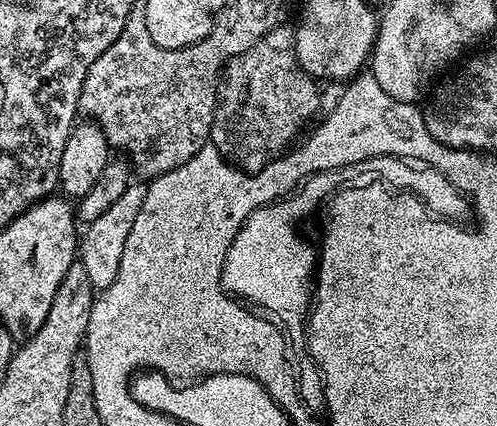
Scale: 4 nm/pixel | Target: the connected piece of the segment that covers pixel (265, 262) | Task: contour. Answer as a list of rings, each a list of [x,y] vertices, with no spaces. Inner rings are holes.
[[[380,155],[378,159],[366,159],[337,171],[322,171],[319,175],[310,176],[298,188],[294,197],[284,197],[258,207],[244,221],[233,245],[229,245],[227,250],[221,276],[227,294],[256,308],[264,307],[259,309],[279,323],[287,319],[285,323],[291,323],[291,327],[299,327],[299,323],[303,323],[303,307],[307,307],[307,283],[311,283],[311,279],[323,279],[323,255],[327,255],[327,235],[331,235],[331,207],[335,207],[335,199],[339,199],[339,195],[360,191],[395,191],[395,187],[399,187],[399,191],[407,191],[407,187],[415,187],[415,191],[419,191],[419,195],[423,195],[423,199],[427,199],[427,203],[435,207],[435,211],[443,211],[447,221],[462,224],[466,220],[466,215],[469,215],[467,196],[458,191],[441,172],[433,167],[429,171],[407,171],[407,167],[403,167],[403,159],[400,163],[387,163],[389,158],[389,155]]]

